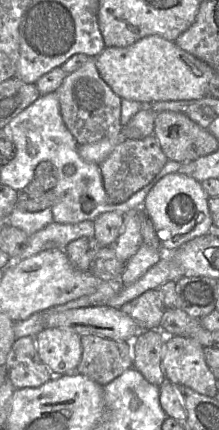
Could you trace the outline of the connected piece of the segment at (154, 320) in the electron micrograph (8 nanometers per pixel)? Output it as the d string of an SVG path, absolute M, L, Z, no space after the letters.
M158 289L147 290L127 302L121 311L129 315L144 330L161 330L161 321L166 310Z

